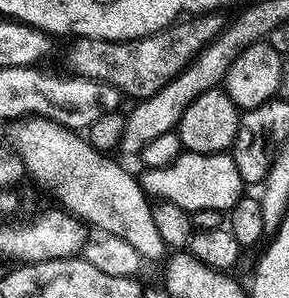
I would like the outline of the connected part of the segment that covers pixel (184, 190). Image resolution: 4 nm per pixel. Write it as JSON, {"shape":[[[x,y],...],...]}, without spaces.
{"shape":[[[184,150],[169,166],[149,168],[142,174],[142,188],[148,197],[168,200],[189,213],[197,210],[226,213],[245,194],[243,179],[237,174],[237,162],[227,152],[201,154]]]}

